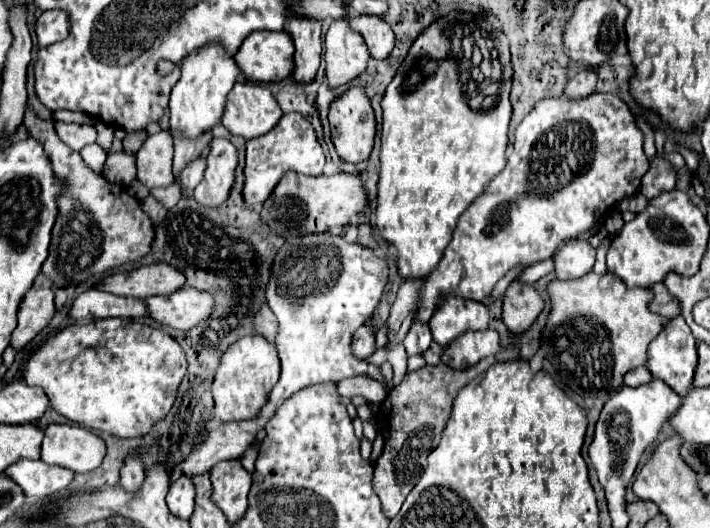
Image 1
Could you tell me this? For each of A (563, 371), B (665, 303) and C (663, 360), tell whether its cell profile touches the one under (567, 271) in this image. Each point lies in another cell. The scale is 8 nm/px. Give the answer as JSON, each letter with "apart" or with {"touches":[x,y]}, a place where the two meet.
{"A":{"touches":[574,278]},"B":"apart","C":"apart"}

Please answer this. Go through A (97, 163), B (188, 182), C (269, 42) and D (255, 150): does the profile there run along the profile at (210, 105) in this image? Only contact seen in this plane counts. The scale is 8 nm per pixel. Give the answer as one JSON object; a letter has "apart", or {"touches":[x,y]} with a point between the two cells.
{"A":"apart","B":"apart","C":{"touches":[237,63]},"D":"apart"}

